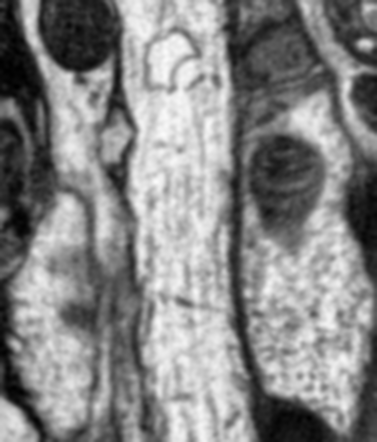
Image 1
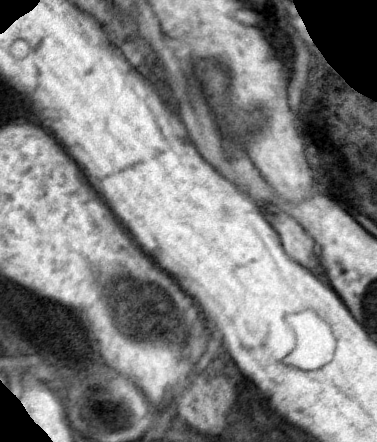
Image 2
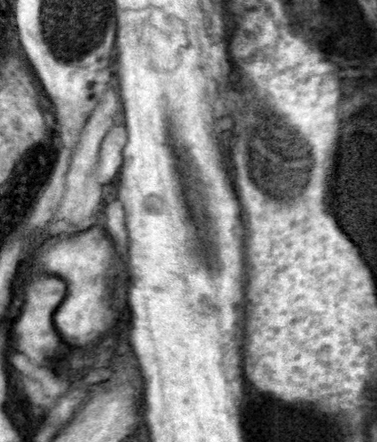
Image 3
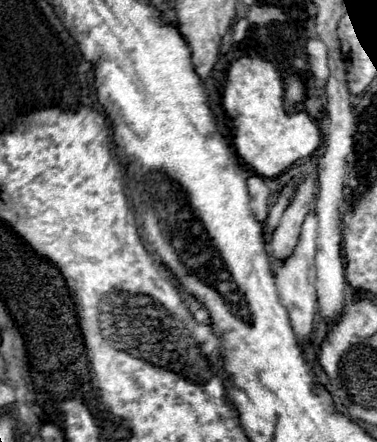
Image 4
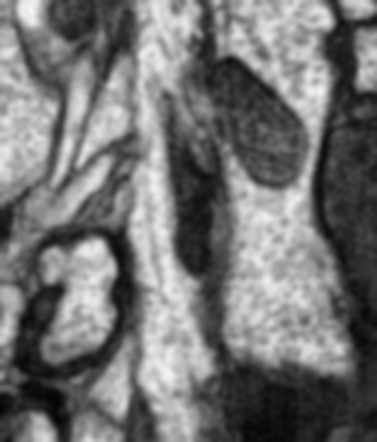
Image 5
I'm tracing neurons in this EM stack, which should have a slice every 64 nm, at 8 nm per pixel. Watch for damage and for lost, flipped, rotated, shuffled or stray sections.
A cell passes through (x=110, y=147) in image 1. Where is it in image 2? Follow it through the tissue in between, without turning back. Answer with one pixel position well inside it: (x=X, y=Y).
(x=297, y=244)

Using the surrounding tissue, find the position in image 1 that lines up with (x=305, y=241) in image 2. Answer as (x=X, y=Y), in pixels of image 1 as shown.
(x=105, y=138)

